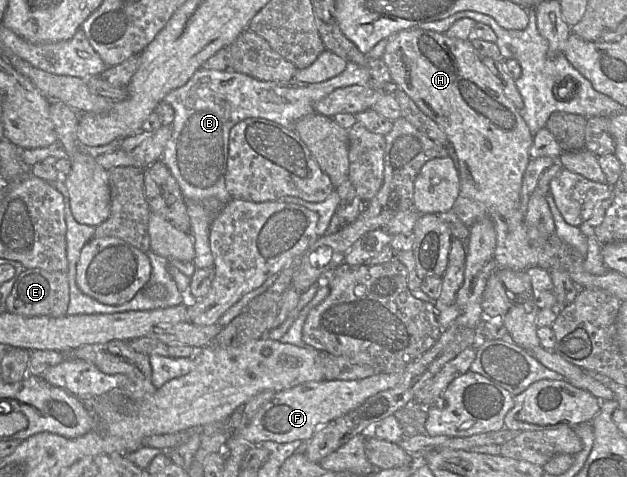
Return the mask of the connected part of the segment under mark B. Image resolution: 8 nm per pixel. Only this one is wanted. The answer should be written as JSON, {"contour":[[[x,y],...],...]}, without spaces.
{"contour":[[[347,62],[346,68],[339,75],[320,83],[306,83],[294,79],[287,82],[261,81],[232,70],[200,68],[183,86],[164,96],[163,101],[173,108],[174,120],[171,125],[172,135],[161,159],[177,180],[187,201],[190,234],[195,249],[192,263],[195,268],[214,265],[209,243],[210,226],[214,218],[203,207],[202,202],[208,198],[216,198],[227,204],[232,199],[225,184],[231,128],[247,118],[262,118],[285,128],[293,128],[299,119],[315,113],[314,104],[334,90],[370,84],[369,66],[360,66],[353,62]]]}

